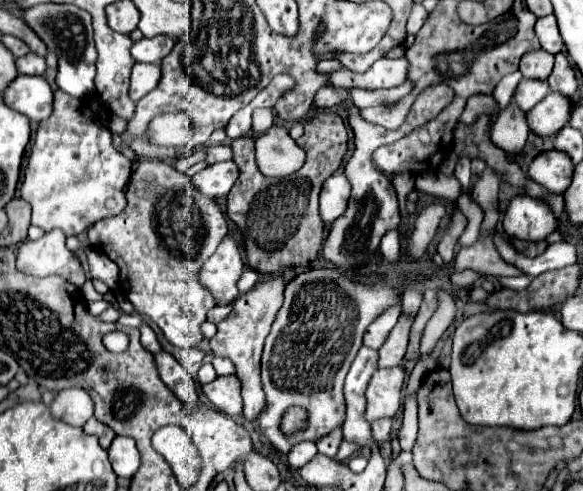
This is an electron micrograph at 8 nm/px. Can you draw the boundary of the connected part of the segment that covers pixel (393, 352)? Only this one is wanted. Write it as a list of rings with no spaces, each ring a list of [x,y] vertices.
[[[404,315],[398,319],[396,327],[392,329],[392,333],[388,335],[386,343],[380,347],[380,367],[394,367],[400,365],[400,361],[404,359],[406,353],[406,345],[408,345],[408,333],[410,333],[410,319],[406,319]]]

